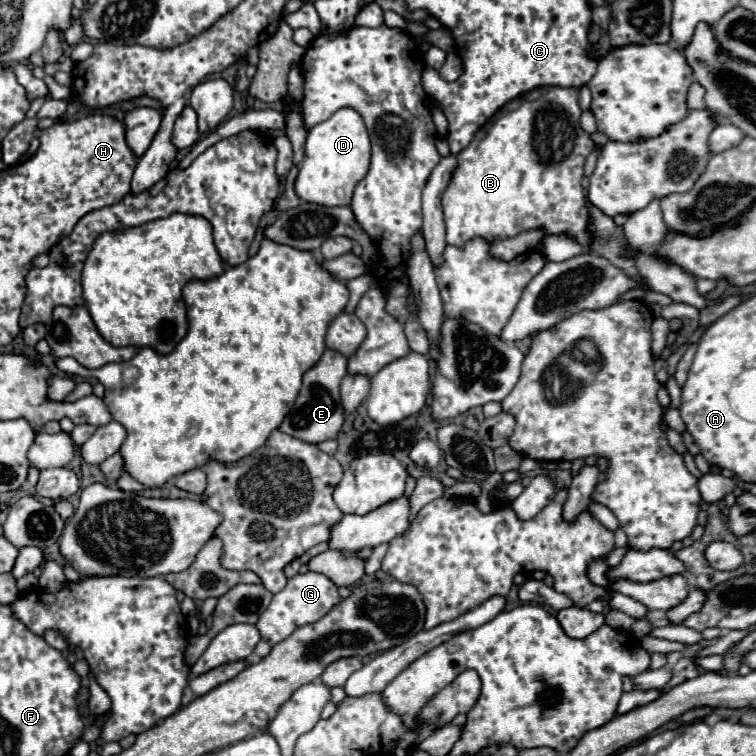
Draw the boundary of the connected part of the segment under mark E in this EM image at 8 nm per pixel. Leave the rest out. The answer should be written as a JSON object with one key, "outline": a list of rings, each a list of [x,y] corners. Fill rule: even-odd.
{"outline":[[[326,350],[318,360],[318,364],[304,374],[304,382],[296,398],[296,404],[284,418],[280,430],[310,444],[334,438],[344,422],[344,412],[340,402],[340,382],[344,376],[346,376],[346,356],[342,356],[336,350]]]}

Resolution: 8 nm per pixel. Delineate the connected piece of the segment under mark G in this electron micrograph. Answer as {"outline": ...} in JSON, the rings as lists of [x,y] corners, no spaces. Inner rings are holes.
{"outline":[[[306,572],[306,574],[296,574],[294,578],[288,580],[288,584],[278,592],[274,594],[272,598],[272,604],[266,608],[266,612],[260,616],[256,628],[260,630],[262,638],[260,642],[256,644],[254,648],[254,654],[258,658],[264,658],[270,654],[270,650],[282,642],[284,638],[288,638],[298,626],[304,626],[304,624],[312,624],[316,620],[320,620],[322,616],[326,616],[338,602],[340,602],[340,594],[338,594],[338,588],[336,584],[324,576],[324,574],[318,574],[318,572]]]}

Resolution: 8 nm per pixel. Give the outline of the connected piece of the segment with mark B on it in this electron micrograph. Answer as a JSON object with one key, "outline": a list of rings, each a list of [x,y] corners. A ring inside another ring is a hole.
{"outline":[[[544,88],[536,100],[522,102],[522,104],[518,104],[516,110],[510,110],[510,112],[500,114],[498,118],[490,120],[474,136],[470,146],[464,148],[458,154],[458,166],[456,166],[456,170],[452,174],[452,180],[450,180],[448,188],[446,188],[446,192],[442,194],[442,208],[444,208],[444,222],[446,222],[446,242],[452,244],[452,246],[462,248],[472,238],[484,238],[486,242],[498,242],[498,240],[514,238],[514,236],[518,236],[520,232],[526,232],[526,230],[542,228],[546,234],[566,234],[566,236],[574,238],[578,244],[590,246],[590,242],[592,242],[592,234],[588,230],[590,212],[588,212],[588,206],[586,206],[586,190],[582,188],[582,176],[584,176],[586,156],[594,150],[594,142],[592,142],[590,134],[586,134],[580,128],[580,116],[582,116],[582,110],[578,106],[578,88]]]}

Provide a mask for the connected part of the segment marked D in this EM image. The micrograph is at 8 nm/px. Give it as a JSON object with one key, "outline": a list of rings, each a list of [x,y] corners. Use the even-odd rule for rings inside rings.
{"outline":[[[340,108],[328,120],[308,130],[304,160],[298,166],[296,194],[304,202],[322,206],[348,206],[356,184],[370,166],[370,138],[362,116],[354,108]]]}

